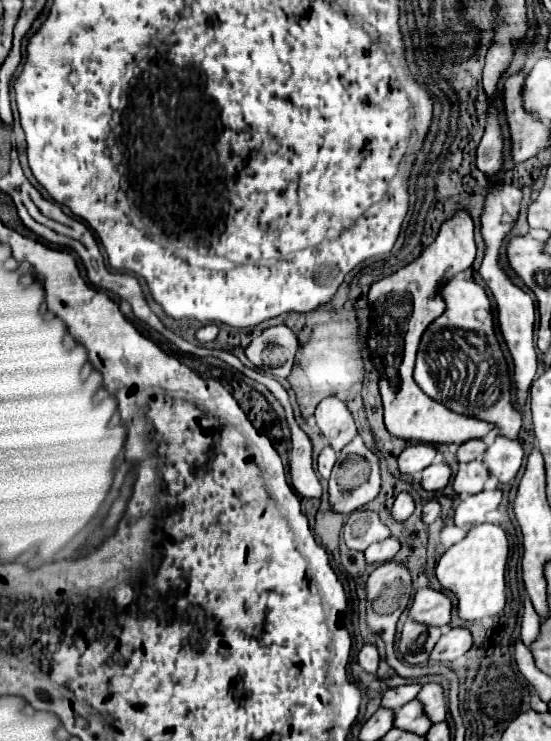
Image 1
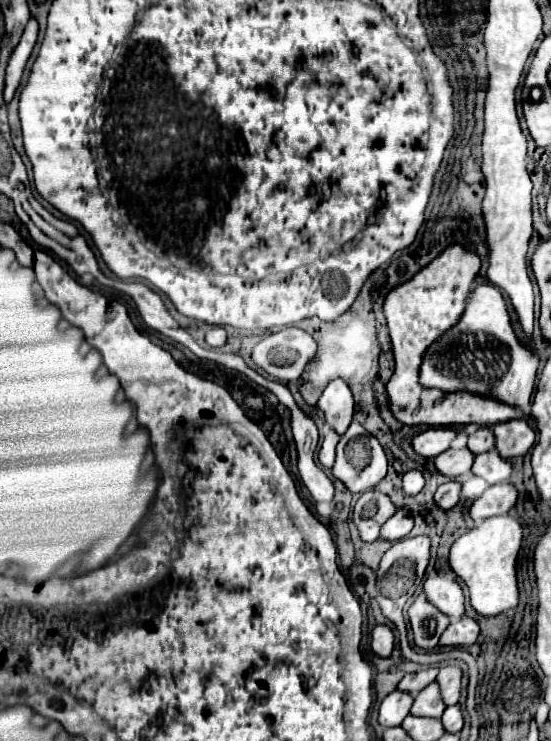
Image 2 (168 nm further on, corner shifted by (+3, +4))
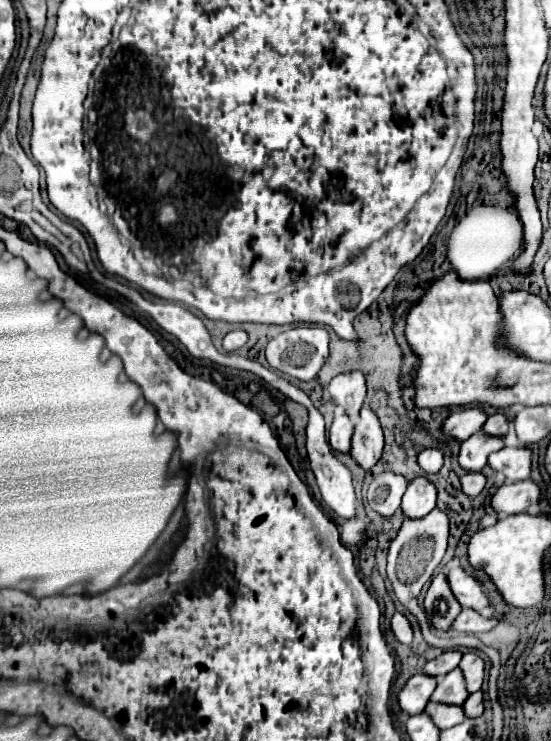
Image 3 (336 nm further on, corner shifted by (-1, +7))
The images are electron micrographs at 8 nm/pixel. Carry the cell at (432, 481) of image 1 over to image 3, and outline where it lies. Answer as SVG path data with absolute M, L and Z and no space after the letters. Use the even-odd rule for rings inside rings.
M474 433L466 441L460 443L458 463L464 471L482 471L490 453L502 449L502 439L488 437L484 433Z

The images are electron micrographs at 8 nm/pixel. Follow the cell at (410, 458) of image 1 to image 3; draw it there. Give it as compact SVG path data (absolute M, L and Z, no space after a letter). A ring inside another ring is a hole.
M464 407L454 413L442 423L442 433L454 441L464 441L472 433L480 431L480 427L486 421L486 413L482 407Z

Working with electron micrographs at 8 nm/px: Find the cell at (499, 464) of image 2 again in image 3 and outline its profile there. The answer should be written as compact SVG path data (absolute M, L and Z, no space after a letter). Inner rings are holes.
M504 447L488 457L488 465L508 481L524 481L530 477L532 451L528 447Z

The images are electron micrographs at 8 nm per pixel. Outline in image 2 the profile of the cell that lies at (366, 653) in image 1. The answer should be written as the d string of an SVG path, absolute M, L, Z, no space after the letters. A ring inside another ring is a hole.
M378 624L372 632L372 642L370 648L378 656L390 656L394 650L394 632L386 624Z

